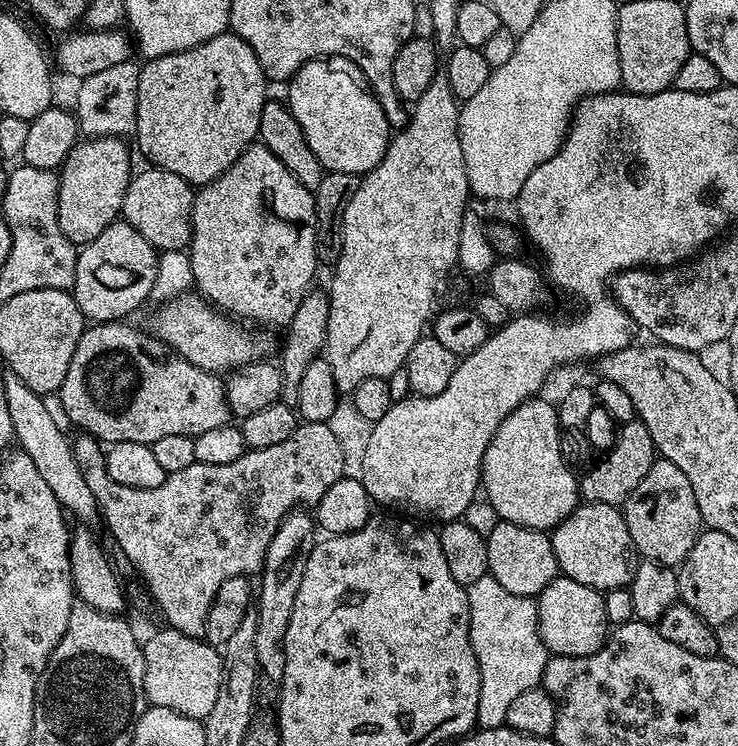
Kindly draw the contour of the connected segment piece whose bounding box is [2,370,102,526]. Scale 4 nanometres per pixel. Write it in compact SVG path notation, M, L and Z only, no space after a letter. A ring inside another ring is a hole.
M12 371L4 372L2 387L6 390L6 410L10 410L12 435L19 451L30 454L38 474L50 486L54 498L58 498L61 508L65 513L80 519L84 526L96 526L101 523L100 508L96 504L94 494L90 494L90 486L86 486L86 478L72 453L69 437L64 437L65 429L50 418L50 413L44 405L44 396L30 390L24 382Z

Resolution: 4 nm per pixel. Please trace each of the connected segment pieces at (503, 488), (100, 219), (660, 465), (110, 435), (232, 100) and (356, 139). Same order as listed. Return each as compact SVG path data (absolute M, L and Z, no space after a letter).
M533 398L525 404L520 404L510 413L502 422L502 426L498 426L498 430L490 438L490 446L486 446L486 454L482 458L482 466L480 467L480 483L482 485L483 495L490 506L494 508L502 520L509 520L518 526L526 526L527 528L538 528L541 530L551 530L564 521L575 508L581 503L580 486L578 483L577 473L572 473L568 469L568 464L564 461L564 452L560 449L560 436L562 437L562 429L560 427L560 419L556 416L557 405L555 403L547 404L541 398Z
M94 136L81 139L70 150L58 169L60 189L58 190L58 226L71 244L83 246L90 243L106 226L110 226L121 215L120 207L128 189L128 181L134 175L132 156L128 153L125 141L119 136Z
M657 458L646 473L646 478L634 486L634 494L624 500L622 511L626 530L630 530L637 553L643 559L659 564L679 566L686 554L690 554L690 546L694 546L702 531L694 486L690 486L686 474L682 474L674 462L663 458Z
M96 322L85 327L84 332L78 339L78 344L74 349L72 359L70 359L69 370L66 378L63 379L58 395L69 425L77 424L81 433L92 436L95 440L111 446L118 442L142 442L143 444L153 444L158 442L158 438L166 438L170 434L186 434L193 438L206 434L206 430L214 430L217 426L229 423L230 413L226 402L226 390L224 380L215 372L207 372L198 366L194 366L179 352L175 351L170 344L164 343L158 337L153 336L151 331L135 328L132 322Z
M231 30L218 34L214 38L210 38L210 42L202 42L190 50L182 50L178 54L166 54L147 61L141 67L138 78L137 120L134 131L134 139L136 138L137 142L140 143L141 154L148 159L149 165L162 170L170 170L170 174L178 174L178 178L182 178L193 186L203 186L214 182L214 178L218 178L227 168L234 166L236 159L259 137L258 118L262 118L262 106L266 99L264 87L266 87L264 71L254 54L254 50L250 50L248 43L242 38L238 38L236 33Z
M341 56L311 60L293 74L291 80L287 81L286 88L288 108L294 114L294 118L298 118L298 126L302 126L302 134L306 142L310 142L310 150L314 150L314 158L318 158L324 169L330 172L367 174L380 165L388 149L390 121L365 82L362 70L358 70L354 62Z

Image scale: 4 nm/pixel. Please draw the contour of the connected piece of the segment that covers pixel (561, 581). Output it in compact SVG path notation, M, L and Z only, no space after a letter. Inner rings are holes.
M560 574L535 597L538 630L545 648L554 656L589 656L598 651L610 635L604 597L596 588L582 586Z

